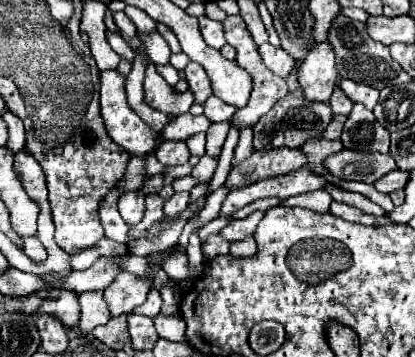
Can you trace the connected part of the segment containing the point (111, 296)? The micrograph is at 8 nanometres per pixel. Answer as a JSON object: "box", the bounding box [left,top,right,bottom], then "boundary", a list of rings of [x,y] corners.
{"box":[103,272,151,316],"boundary":[[[121,272],[121,276],[117,276],[117,280],[113,280],[113,284],[103,290],[103,294],[111,316],[121,316],[131,314],[133,308],[145,304],[149,290],[151,282],[139,280],[139,276],[129,272]]]}

